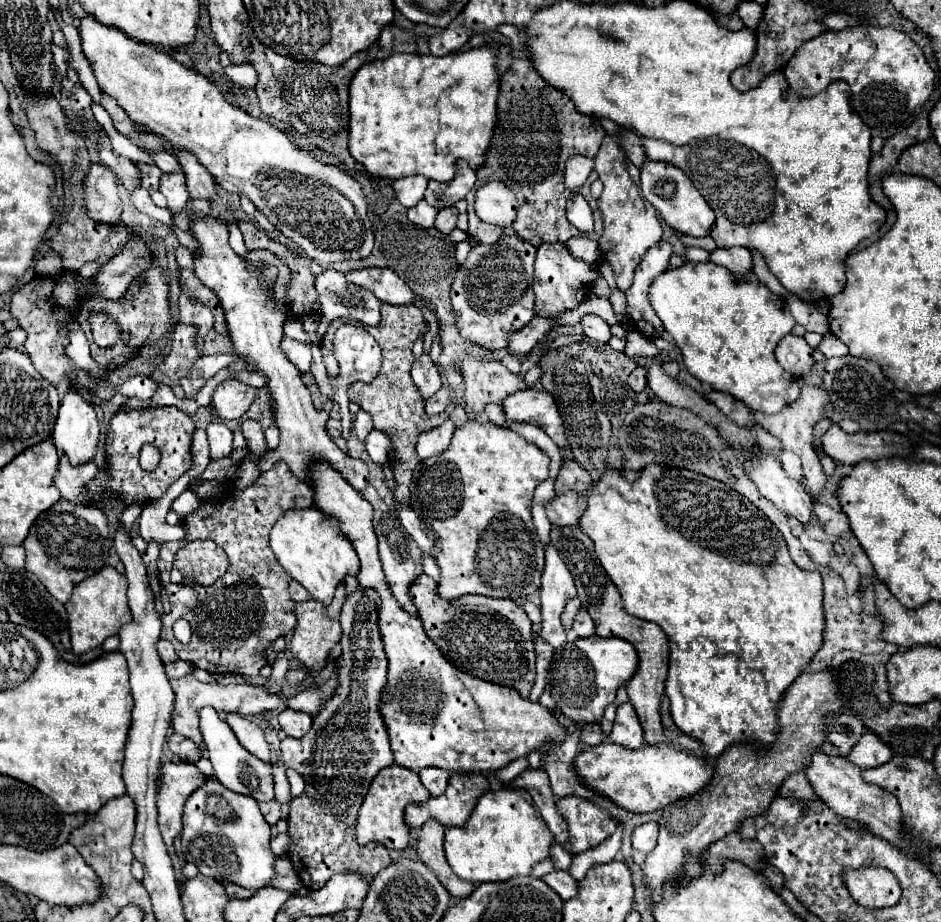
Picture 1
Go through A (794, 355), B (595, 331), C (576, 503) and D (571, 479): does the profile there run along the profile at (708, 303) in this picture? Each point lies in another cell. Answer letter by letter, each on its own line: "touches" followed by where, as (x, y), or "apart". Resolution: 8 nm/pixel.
A: touches (780, 364)
B: apart
C: apart
D: apart

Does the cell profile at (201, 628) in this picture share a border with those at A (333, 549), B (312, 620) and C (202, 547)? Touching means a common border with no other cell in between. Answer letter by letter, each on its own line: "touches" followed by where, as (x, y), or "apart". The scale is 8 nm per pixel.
A: touches (270, 544)
B: touches (295, 618)
C: touches (215, 581)

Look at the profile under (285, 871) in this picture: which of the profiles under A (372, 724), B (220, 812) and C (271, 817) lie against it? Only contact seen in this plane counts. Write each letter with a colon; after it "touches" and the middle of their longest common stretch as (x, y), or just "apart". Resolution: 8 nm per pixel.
A: touches (296, 873)
B: touches (274, 870)
C: apart

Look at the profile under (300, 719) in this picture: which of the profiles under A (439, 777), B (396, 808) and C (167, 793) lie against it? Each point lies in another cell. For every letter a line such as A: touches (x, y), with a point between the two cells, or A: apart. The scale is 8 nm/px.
A: apart
B: apart
C: apart

